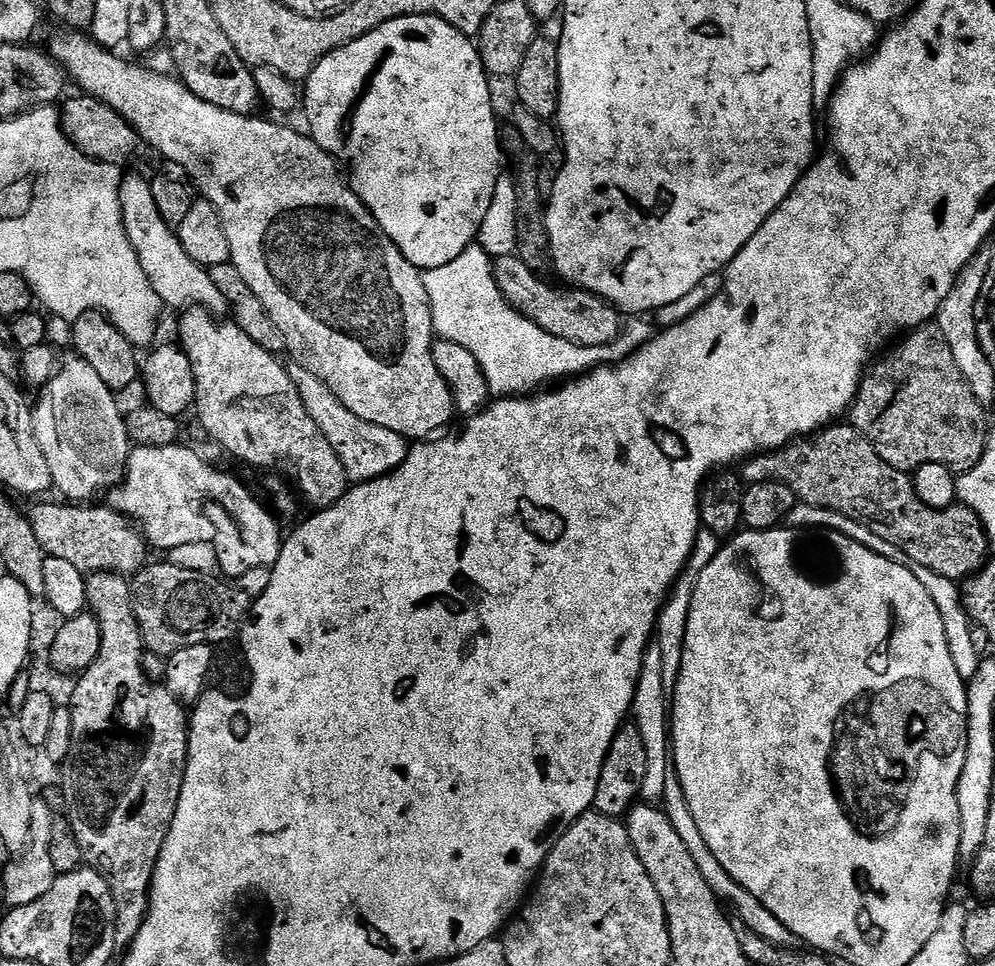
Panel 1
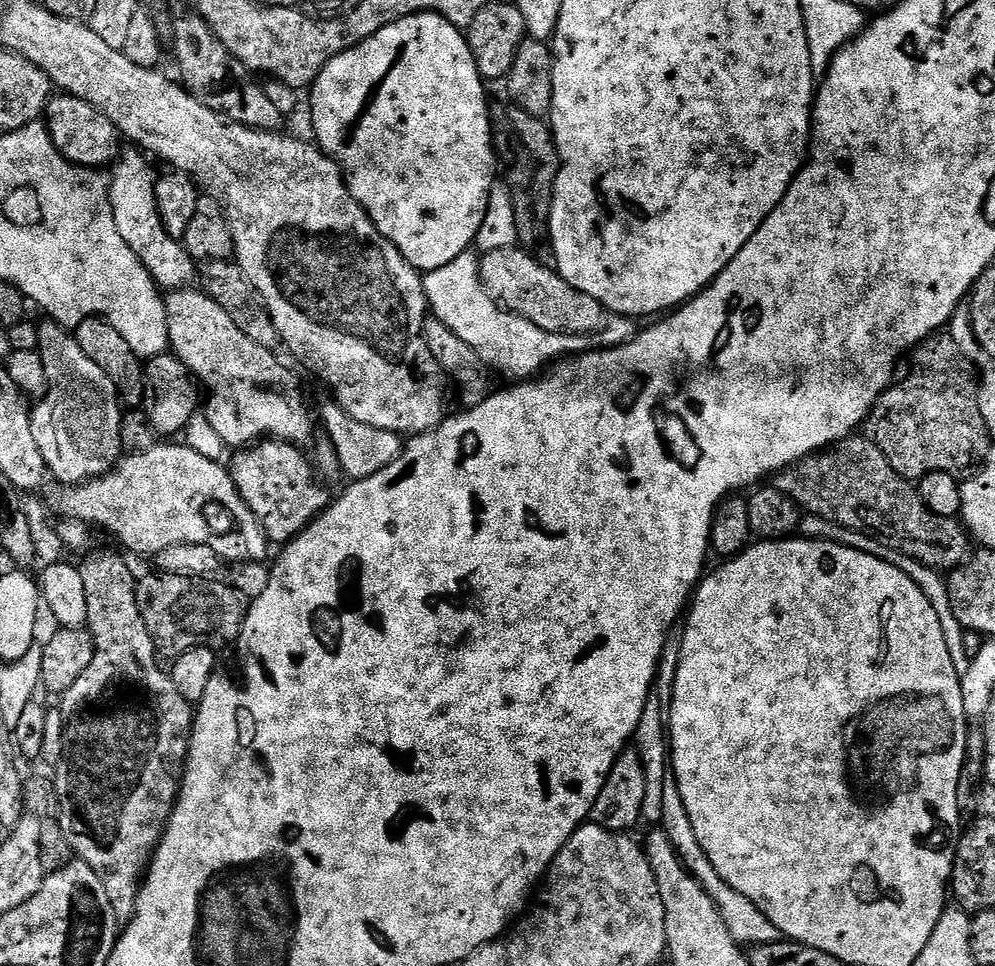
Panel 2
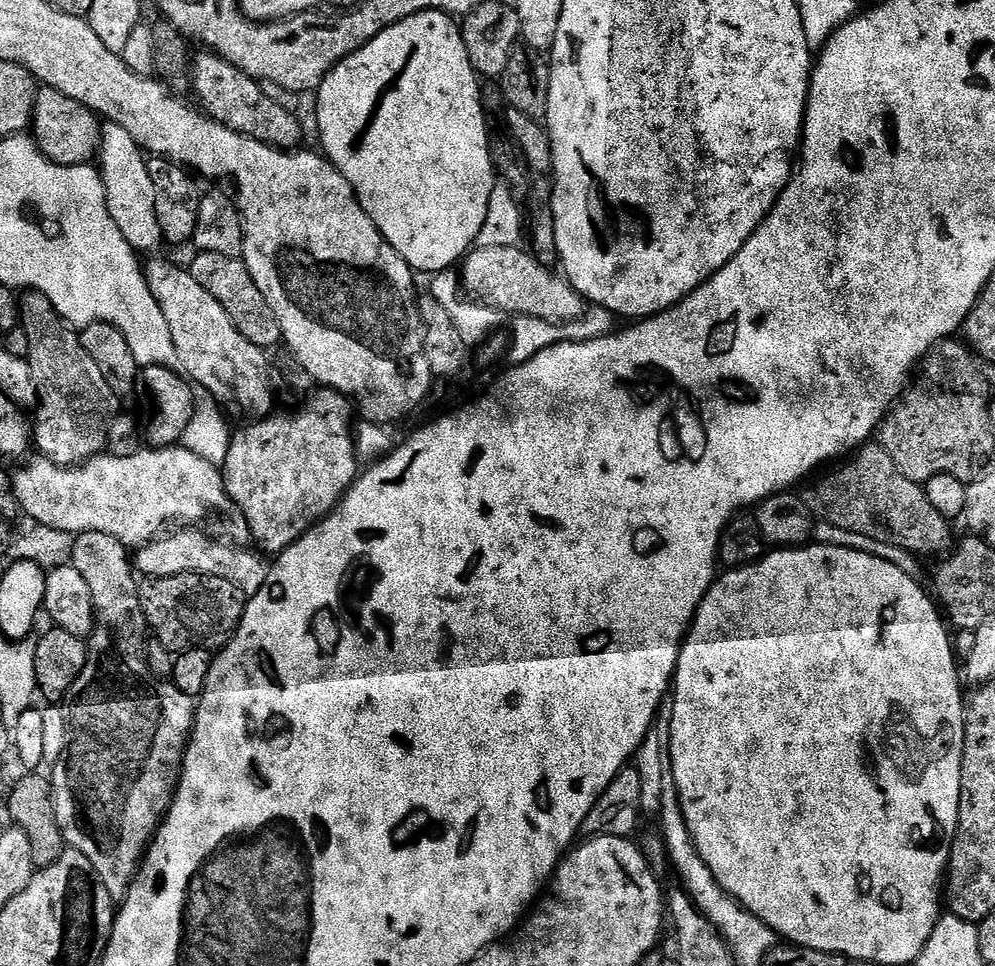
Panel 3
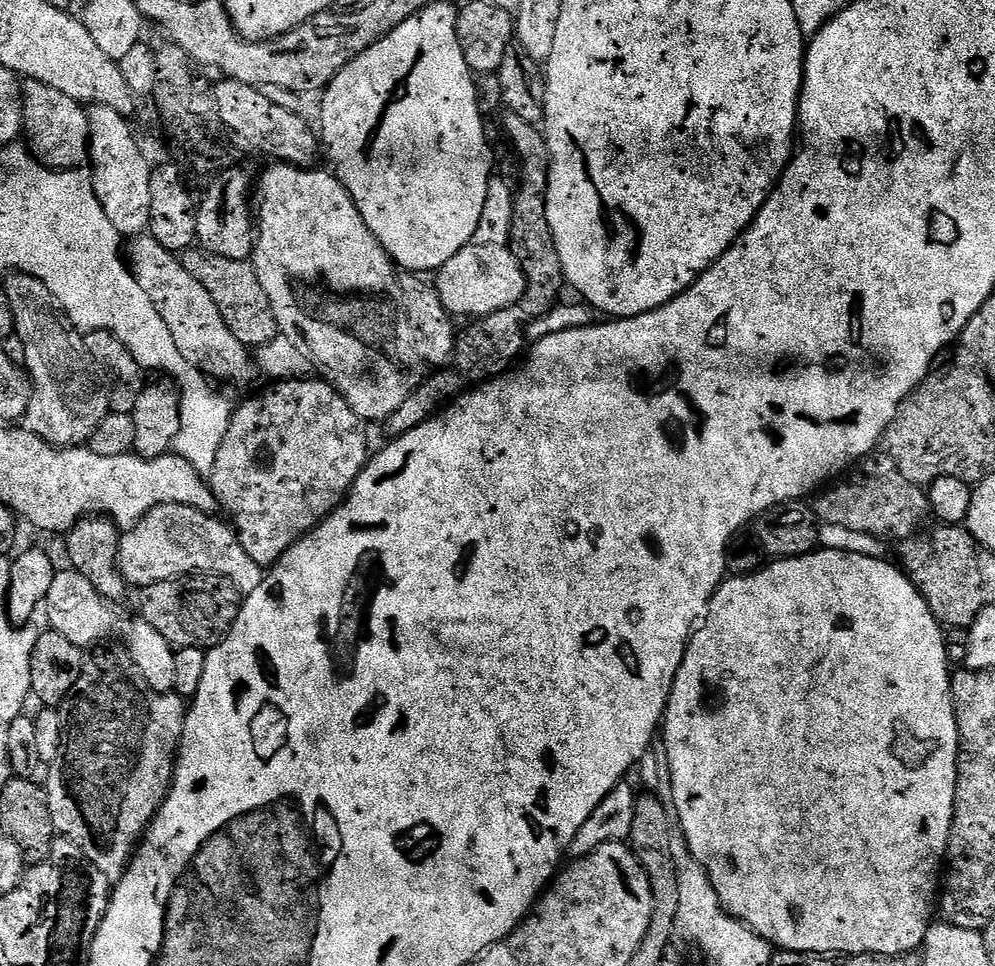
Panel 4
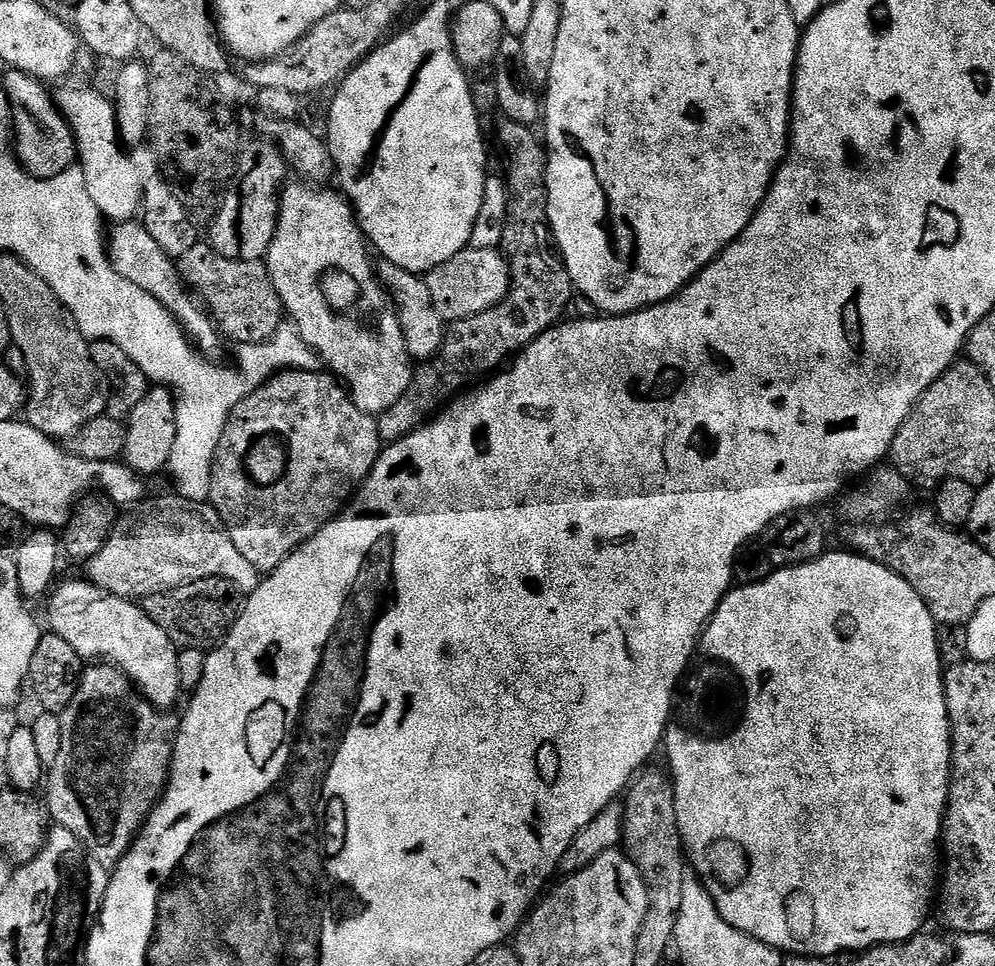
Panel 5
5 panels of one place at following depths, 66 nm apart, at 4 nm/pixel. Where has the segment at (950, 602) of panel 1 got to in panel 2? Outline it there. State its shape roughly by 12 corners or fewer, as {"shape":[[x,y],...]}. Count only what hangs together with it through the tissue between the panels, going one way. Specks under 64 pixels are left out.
{"shape":[[806,514],[805,539],[834,541],[902,570],[938,615],[946,650],[961,677],[970,659],[965,629],[937,569],[877,539]]}

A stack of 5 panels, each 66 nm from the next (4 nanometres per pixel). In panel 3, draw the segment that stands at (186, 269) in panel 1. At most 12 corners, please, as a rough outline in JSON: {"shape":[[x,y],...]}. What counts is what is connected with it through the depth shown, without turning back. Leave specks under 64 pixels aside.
{"shape":[[111,122],[98,171],[114,226],[137,253],[164,235],[146,153]]}

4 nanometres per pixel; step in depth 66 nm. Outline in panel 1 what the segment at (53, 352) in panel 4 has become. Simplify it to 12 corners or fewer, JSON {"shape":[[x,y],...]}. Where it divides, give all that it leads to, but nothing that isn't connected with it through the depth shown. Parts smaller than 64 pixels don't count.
{"shape":[[63,361],[34,404],[65,501],[126,479],[134,447],[117,393]]}

